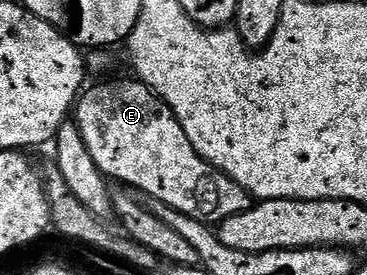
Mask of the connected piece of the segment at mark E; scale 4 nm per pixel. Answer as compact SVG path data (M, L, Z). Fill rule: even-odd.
M130 79L88 87L73 112L81 138L103 175L140 188L144 197L165 202L165 206L173 206L173 210L212 226L252 208L251 193L204 162L193 150L185 130L181 130L181 122L177 122L166 102L142 80Z

